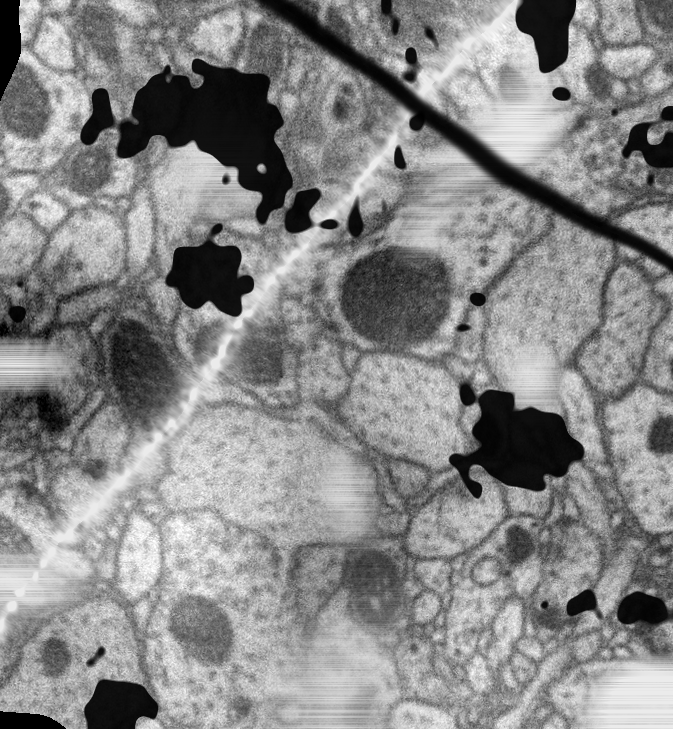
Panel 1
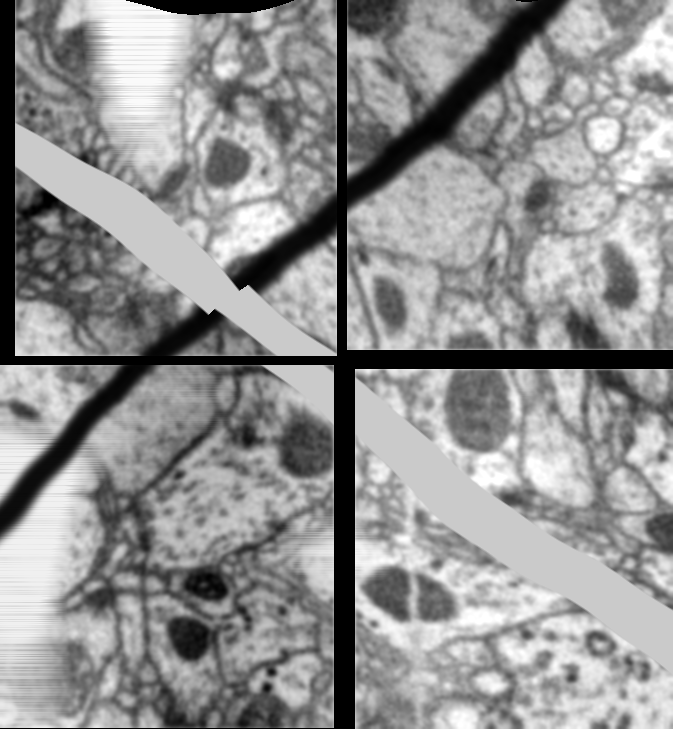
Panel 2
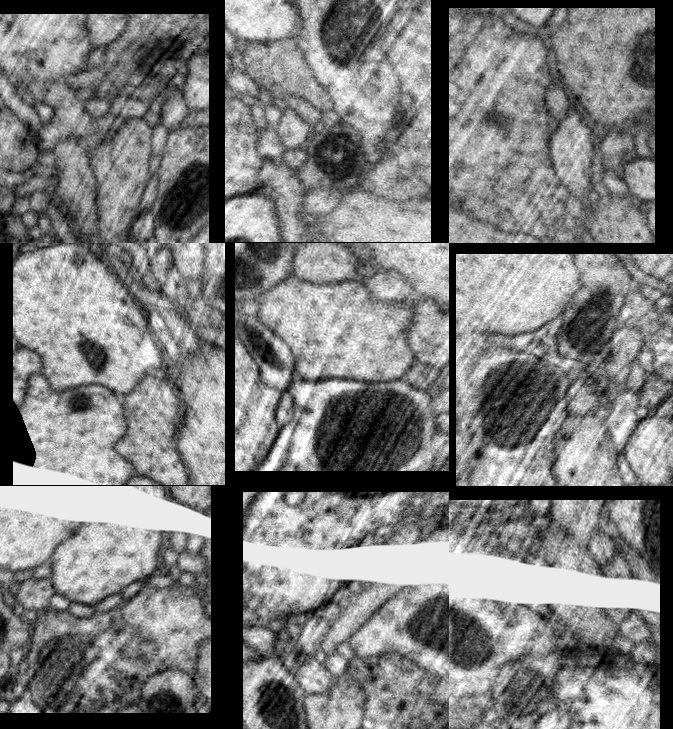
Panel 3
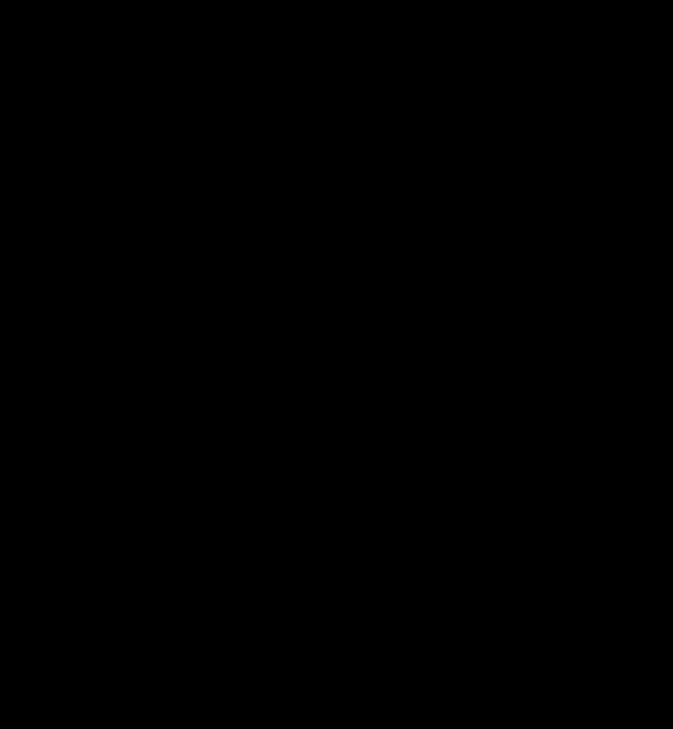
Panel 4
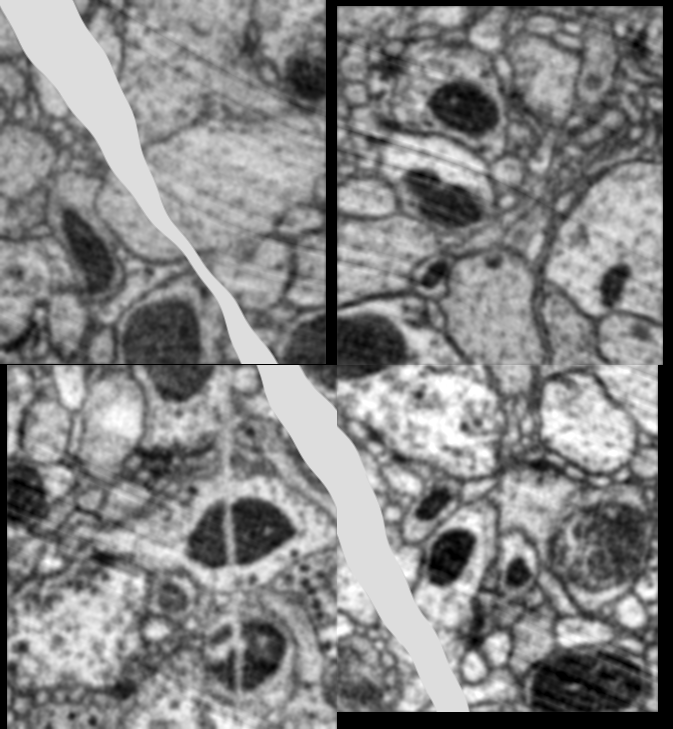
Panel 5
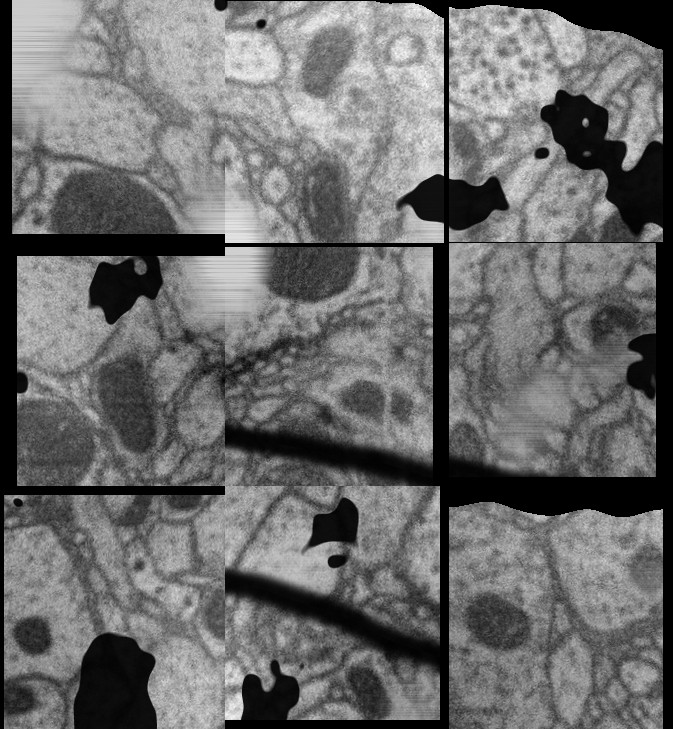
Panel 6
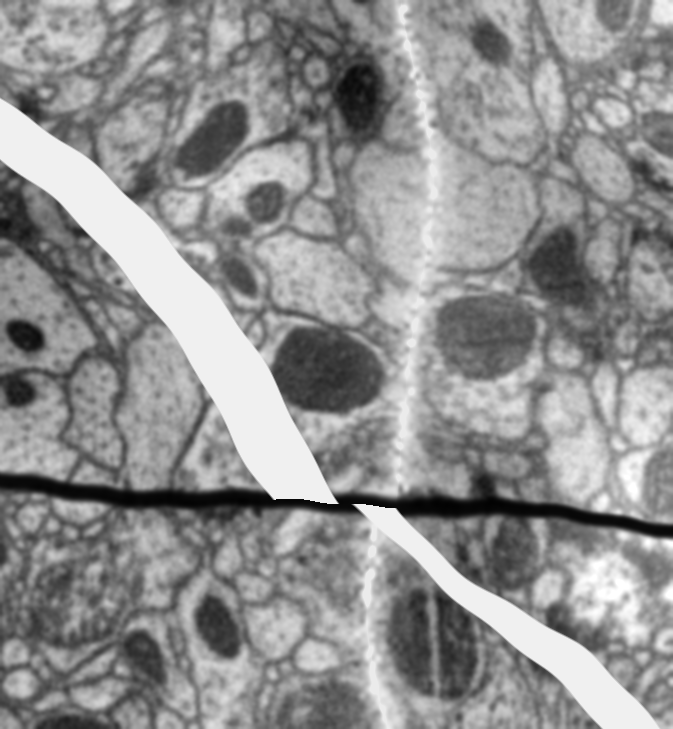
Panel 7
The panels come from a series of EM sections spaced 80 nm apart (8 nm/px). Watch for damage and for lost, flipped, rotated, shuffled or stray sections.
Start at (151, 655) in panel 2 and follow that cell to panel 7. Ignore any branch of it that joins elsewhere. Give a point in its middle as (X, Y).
(226, 672)

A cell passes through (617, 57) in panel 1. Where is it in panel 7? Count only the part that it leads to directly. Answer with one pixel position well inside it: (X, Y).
(100, 697)

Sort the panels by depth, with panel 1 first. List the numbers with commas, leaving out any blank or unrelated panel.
1, 6, 7, 3, 5, 2

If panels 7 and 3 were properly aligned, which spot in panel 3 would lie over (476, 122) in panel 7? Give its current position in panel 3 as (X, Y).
(491, 202)

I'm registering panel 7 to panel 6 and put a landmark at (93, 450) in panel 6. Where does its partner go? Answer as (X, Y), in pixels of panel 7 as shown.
(538, 329)

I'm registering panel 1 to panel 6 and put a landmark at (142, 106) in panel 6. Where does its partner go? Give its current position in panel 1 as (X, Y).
(363, 427)

